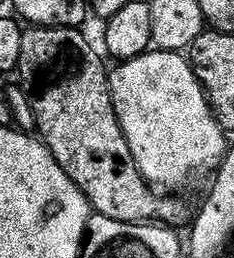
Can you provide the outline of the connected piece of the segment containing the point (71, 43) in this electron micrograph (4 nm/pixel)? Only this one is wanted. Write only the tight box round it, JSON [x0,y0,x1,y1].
[16,25,191,227]

